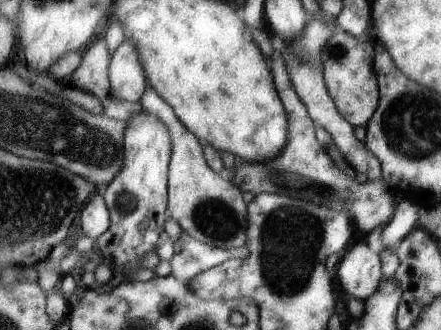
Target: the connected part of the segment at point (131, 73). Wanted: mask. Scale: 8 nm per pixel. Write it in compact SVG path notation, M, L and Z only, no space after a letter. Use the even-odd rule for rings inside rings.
M125 39L112 56L110 79L112 82L110 97L129 102L142 99L150 84L141 55L133 41Z

